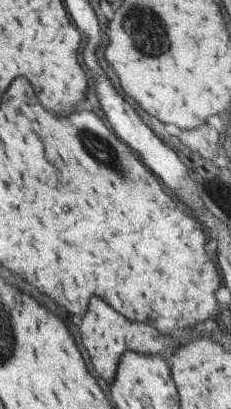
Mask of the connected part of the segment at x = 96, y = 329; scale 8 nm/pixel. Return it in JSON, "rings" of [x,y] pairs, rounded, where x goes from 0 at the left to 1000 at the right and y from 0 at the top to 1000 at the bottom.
{"rings":[[[403,726],[385,736],[385,751],[359,775],[342,814],[351,814],[351,839],[385,868],[394,897],[420,907],[420,917],[437,927],[455,927],[455,936],[481,936],[494,929],[519,873],[545,858],[636,863],[636,868],[693,866],[688,858],[706,853],[706,839],[714,839],[714,824],[697,824],[654,795],[558,790],[541,775],[524,775],[489,751],[472,751],[429,726]]]}

